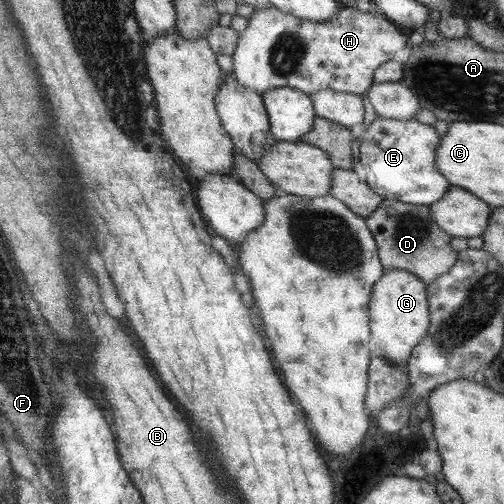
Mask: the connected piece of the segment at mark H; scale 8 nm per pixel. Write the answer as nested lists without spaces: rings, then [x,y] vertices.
[[[275,5],[264,9],[254,8],[249,19],[249,27],[240,33],[239,44],[232,56],[233,72],[240,83],[261,95],[280,86],[290,86],[311,96],[319,90],[362,95],[370,90],[379,66],[392,61],[397,52],[401,52],[406,44],[409,44],[397,25],[381,18],[380,14],[363,13],[357,8],[343,6],[335,18],[327,22],[311,22],[297,17],[278,9]]]

